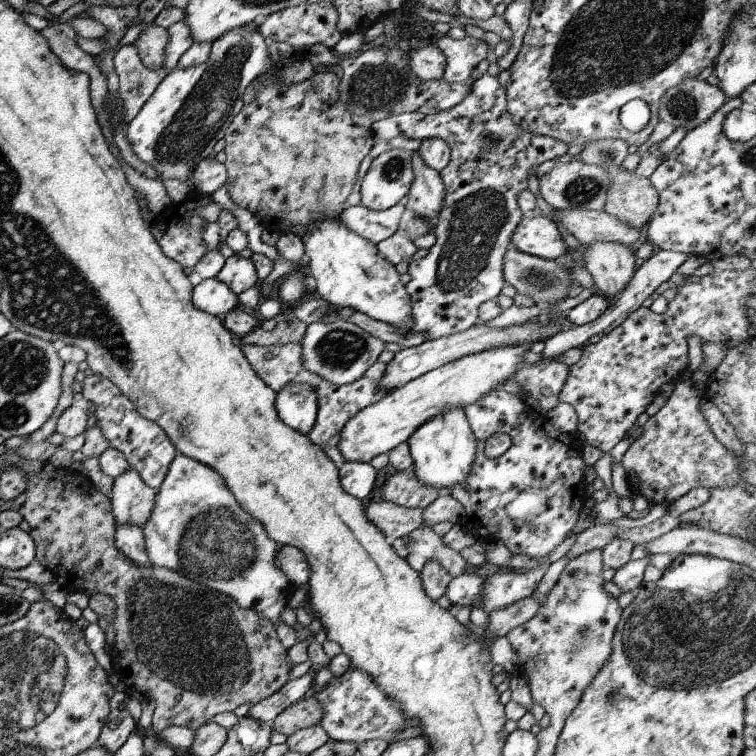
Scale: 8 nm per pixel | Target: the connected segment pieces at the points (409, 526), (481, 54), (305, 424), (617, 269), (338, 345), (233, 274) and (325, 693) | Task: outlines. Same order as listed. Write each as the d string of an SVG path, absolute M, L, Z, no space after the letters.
M373 502L363 510L365 518L388 540L405 538L413 530L427 526L419 508L405 508L393 502Z
M444 35L437 40L436 46L445 56L445 69L440 79L447 84L468 82L473 68L486 58L488 49L485 42L469 36L451 39Z
M285 384L275 394L275 411L287 428L307 434L316 420L317 396L309 384Z
M591 242L583 252L583 264L596 292L611 302L631 282L637 263L633 250L617 242Z
M343 320L331 322L331 324L316 321L307 325L299 346L301 346L303 368L335 386L342 386L361 378L363 372L370 368L379 354L385 350L385 342L356 328L351 322L347 323Z
M233 254L224 260L224 266L214 277L223 282L224 287L229 288L233 294L241 294L244 290L258 284L257 270L250 258Z
M349 666L340 676L332 676L324 689L313 694L313 698L321 708L318 724L333 741L359 745L364 741L381 740L389 744L405 730L403 724L407 716L403 716L399 704L387 698L365 672L359 672L359 668Z

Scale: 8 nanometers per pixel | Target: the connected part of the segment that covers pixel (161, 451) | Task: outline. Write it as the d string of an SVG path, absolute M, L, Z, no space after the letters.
M85 376L78 401L90 404L90 412L95 416L95 424L101 430L109 447L121 452L129 466L137 472L143 483L153 490L159 488L171 460L176 456L175 448L165 432L156 424L142 418L135 406L109 380L101 376Z

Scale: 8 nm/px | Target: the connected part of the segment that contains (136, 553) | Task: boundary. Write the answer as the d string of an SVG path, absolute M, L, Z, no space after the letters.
M116 526L115 530L115 547L127 560L131 560L135 566L145 566L151 568L147 552L145 552L145 544L143 534L137 526Z

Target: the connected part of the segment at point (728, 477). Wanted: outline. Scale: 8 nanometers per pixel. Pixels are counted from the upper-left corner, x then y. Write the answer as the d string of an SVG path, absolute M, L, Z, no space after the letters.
M690 379L675 384L671 396L665 404L649 417L642 427L637 440L633 440L621 458L621 468L630 488L631 496L641 496L648 504L662 504L668 506L677 498L696 488L731 488L737 482L743 482L741 470L737 464L735 454L731 454L709 430L705 418L699 412L699 400L702 397L694 388Z

